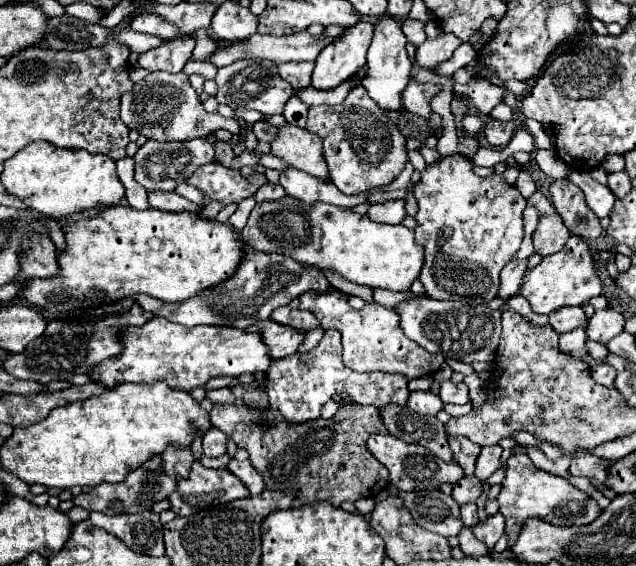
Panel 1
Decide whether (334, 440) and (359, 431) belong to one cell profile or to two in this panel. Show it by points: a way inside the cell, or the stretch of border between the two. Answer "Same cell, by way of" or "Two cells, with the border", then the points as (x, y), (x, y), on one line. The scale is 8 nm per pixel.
Same cell, by way of (347, 435)

